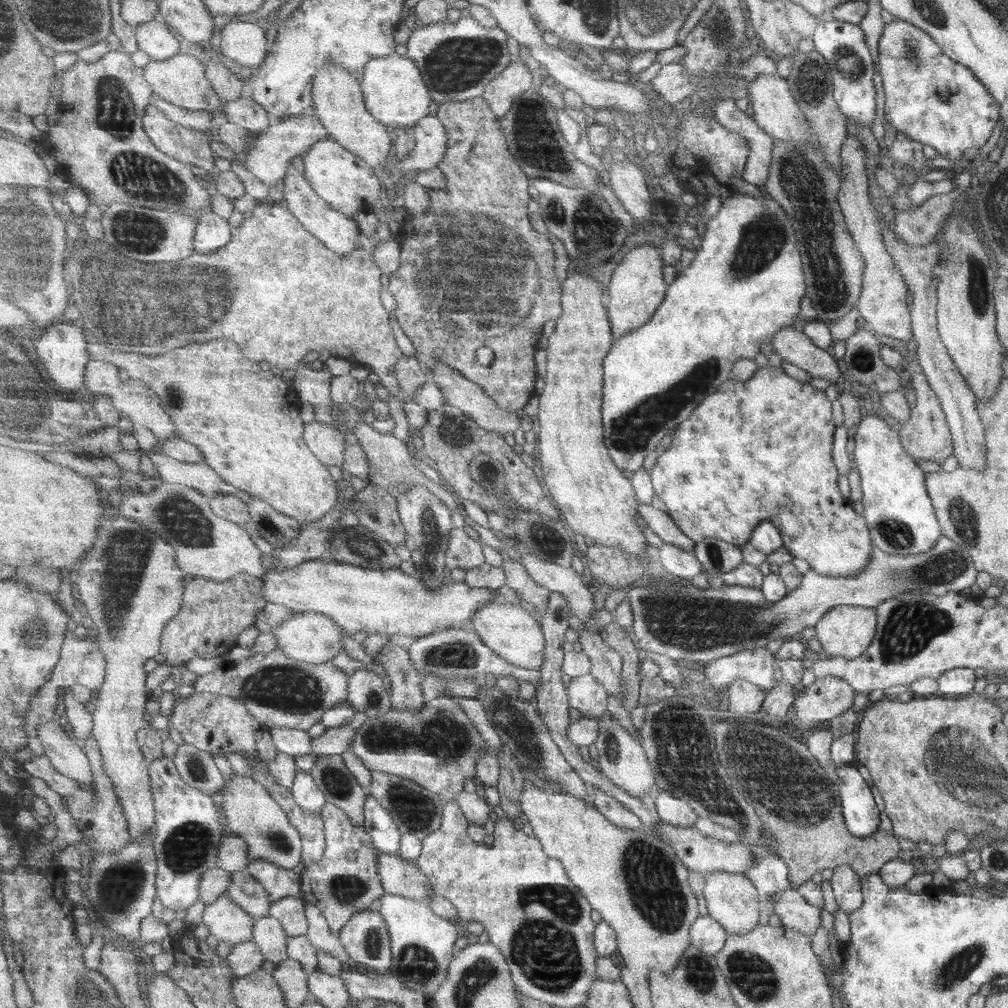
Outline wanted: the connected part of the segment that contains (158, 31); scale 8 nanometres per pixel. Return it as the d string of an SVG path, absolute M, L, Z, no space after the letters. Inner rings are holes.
M160 18L134 29L140 50L151 60L167 60L179 53L180 38Z

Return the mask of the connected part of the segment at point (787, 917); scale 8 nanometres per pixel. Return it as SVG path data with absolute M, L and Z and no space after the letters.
M796 889L771 893L769 900L771 900L773 912L778 916L781 925L809 937L819 926L821 908L807 904Z

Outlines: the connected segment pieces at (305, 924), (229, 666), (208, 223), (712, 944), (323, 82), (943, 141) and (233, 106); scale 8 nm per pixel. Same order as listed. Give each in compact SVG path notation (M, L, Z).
M285 897L270 906L270 915L284 926L289 937L308 934L310 927L306 902L302 897Z
M274 648L262 660L249 656L234 662L223 661L214 671L197 675L192 686L197 693L209 691L241 699L247 710L267 727L287 726L309 732L313 724L322 722L326 710L348 700L349 679L343 670L330 662L299 662Z
M215 212L207 213L198 220L195 235L197 253L211 254L232 242L232 230L229 220Z
M709 915L696 918L689 927L691 945L707 955L719 953L728 938L724 927Z
M332 60L326 61L325 66L317 72L313 83L315 115L329 131L329 138L368 162L379 173L387 164L389 150L394 145L391 144L391 132L385 128L386 125L371 116L361 86L357 78L353 78L345 68Z
M900 19L883 24L877 44L877 55L878 73L884 92L883 114L896 132L933 148L937 155L952 162L959 160L967 148L978 150L983 147L993 132L993 126L998 122L999 107L969 69L943 55L941 49L924 31Z
M242 96L239 100L227 101L222 110L226 113L229 122L246 128L252 135L270 127L268 110L251 96Z

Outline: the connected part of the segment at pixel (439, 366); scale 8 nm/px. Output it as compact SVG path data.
M436 362L436 366L429 370L430 380L438 384L443 391L444 398L451 406L456 406L469 415L477 424L491 432L499 434L509 434L515 432L521 426L521 420L516 413L503 410L486 392L484 387L479 386L476 382L470 381L461 374L459 370L445 364L444 362Z

